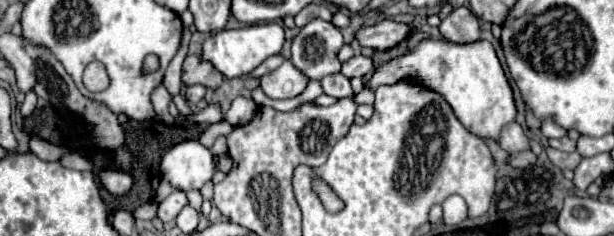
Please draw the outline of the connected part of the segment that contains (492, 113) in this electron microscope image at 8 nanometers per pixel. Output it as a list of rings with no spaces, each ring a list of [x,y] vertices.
[[[425,38],[411,52],[407,52],[403,56],[397,56],[397,58],[389,60],[389,62],[383,62],[383,64],[375,66],[375,70],[369,76],[369,80],[367,80],[365,86],[371,92],[375,92],[379,86],[397,84],[399,80],[407,80],[411,84],[421,84],[421,86],[425,86],[425,88],[429,88],[433,92],[437,92],[437,88],[441,88],[441,96],[451,106],[451,110],[455,112],[457,120],[467,130],[471,130],[475,136],[479,136],[479,138],[497,138],[499,136],[499,130],[505,124],[513,122],[515,120],[515,114],[517,114],[511,86],[509,86],[509,82],[505,78],[505,72],[501,68],[501,62],[499,62],[499,58],[497,58],[491,42],[487,42],[487,40],[475,40],[475,42],[469,42],[469,44],[455,44],[455,42],[449,42],[445,38],[441,38],[441,40]]]

